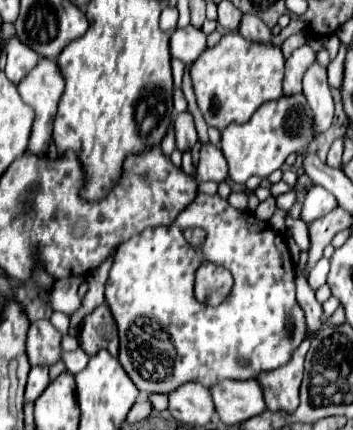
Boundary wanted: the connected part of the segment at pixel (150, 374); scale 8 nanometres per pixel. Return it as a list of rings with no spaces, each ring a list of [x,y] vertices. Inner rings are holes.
[[[198,193],[196,199],[176,217],[176,221],[168,227],[148,227],[144,229],[142,233],[130,237],[124,245],[120,245],[120,249],[116,251],[114,255],[114,263],[110,267],[110,277],[106,281],[106,301],[112,309],[112,315],[118,323],[118,333],[120,333],[120,363],[124,367],[124,371],[128,373],[128,377],[134,381],[134,385],[142,391],[142,393],[172,393],[176,391],[180,385],[188,383],[188,381],[198,381],[202,383],[204,387],[212,387],[224,379],[234,379],[234,381],[248,381],[248,379],[256,379],[260,373],[264,371],[272,371],[272,369],[278,369],[280,365],[286,365],[290,359],[292,359],[292,353],[294,349],[308,337],[308,329],[306,329],[306,321],[304,321],[304,311],[302,307],[296,303],[296,273],[294,273],[294,263],[292,263],[292,257],[290,257],[290,251],[288,251],[288,245],[286,245],[286,239],[272,229],[270,223],[266,221],[260,221],[258,217],[254,217],[254,213],[250,211],[240,211],[240,209],[234,209],[230,207],[220,195],[206,195],[206,193]],[[186,227],[204,227],[206,229],[206,241],[200,245],[200,247],[192,247],[188,245],[188,241],[184,239],[182,231]],[[202,263],[214,263],[214,265],[222,265],[226,267],[232,277],[234,277],[234,287],[232,287],[232,293],[228,295],[228,299],[218,305],[218,307],[208,307],[208,305],[202,305],[200,301],[196,301],[194,297],[194,275],[196,275],[196,269],[202,265]],[[286,315],[292,315],[294,317],[294,333],[292,337],[286,335],[286,329],[284,329],[284,321],[286,321]],[[238,357],[244,357],[250,361],[248,367],[242,367],[238,363]]]

